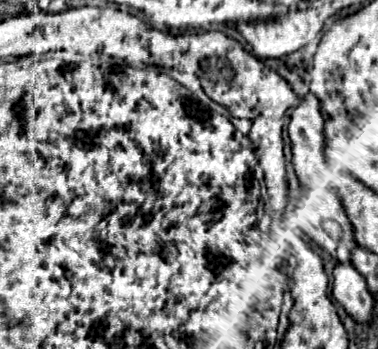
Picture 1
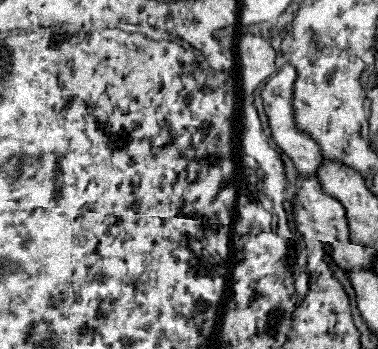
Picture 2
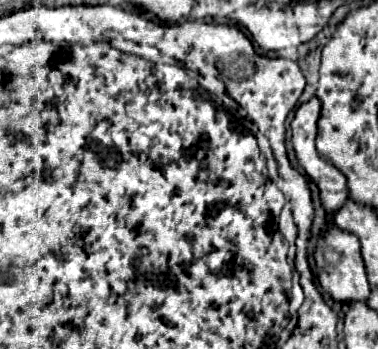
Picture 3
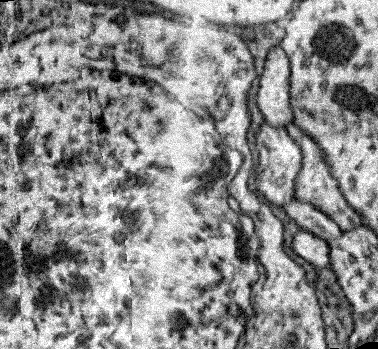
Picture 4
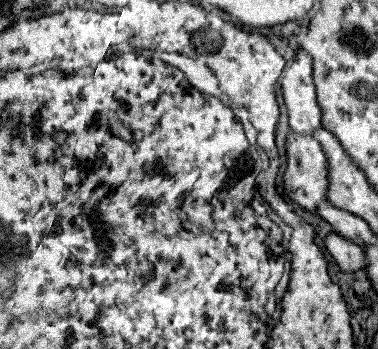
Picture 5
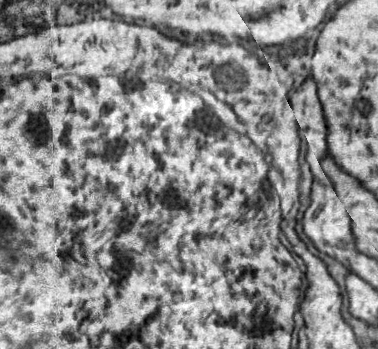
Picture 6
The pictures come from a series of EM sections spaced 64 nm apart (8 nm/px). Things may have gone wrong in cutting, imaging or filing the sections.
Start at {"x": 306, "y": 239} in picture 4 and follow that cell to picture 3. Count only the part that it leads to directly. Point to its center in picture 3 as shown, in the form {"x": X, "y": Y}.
{"x": 369, "y": 338}

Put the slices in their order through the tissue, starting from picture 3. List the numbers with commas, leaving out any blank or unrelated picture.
3, 2, 1, 6, 5, 4

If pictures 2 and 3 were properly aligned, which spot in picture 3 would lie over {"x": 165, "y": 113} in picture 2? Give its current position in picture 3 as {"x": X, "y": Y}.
{"x": 158, "y": 136}

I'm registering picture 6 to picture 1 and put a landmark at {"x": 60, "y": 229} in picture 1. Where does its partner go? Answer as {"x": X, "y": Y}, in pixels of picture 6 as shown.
{"x": 81, "y": 242}

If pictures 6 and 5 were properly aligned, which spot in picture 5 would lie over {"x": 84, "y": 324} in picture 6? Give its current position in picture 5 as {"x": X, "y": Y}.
{"x": 72, "y": 295}

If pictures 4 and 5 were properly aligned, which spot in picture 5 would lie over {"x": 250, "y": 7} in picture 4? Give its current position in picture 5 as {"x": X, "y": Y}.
{"x": 272, "y": 4}

